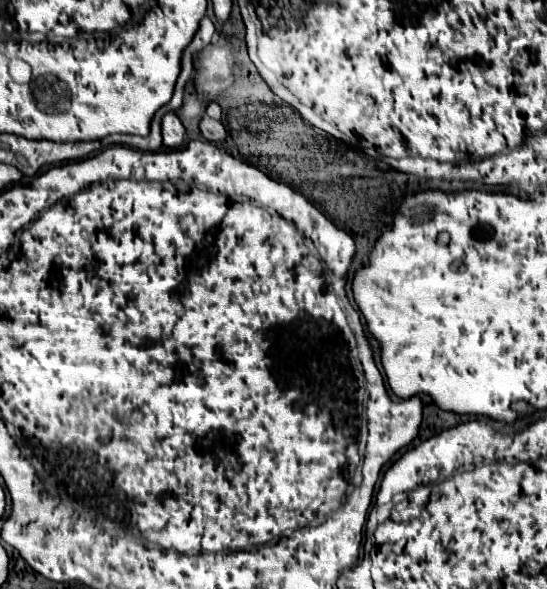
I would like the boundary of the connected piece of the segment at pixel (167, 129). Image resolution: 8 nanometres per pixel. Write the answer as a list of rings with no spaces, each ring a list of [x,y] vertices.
[[[168,112],[162,118],[162,138],[168,148],[178,148],[184,142],[184,126],[174,112]]]

